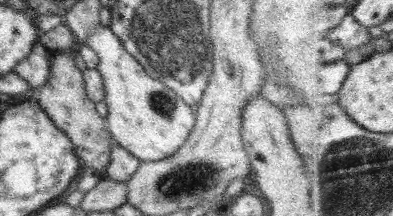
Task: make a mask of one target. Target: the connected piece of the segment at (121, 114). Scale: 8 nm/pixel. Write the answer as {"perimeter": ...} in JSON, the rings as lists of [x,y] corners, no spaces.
{"perimeter":[[[106,21],[97,25],[93,33],[87,37],[87,45],[98,54],[98,67],[95,68],[103,79],[105,102],[108,108],[107,130],[112,134],[114,141],[141,162],[160,161],[174,155],[195,126],[193,109],[173,89],[146,73],[142,65],[126,51],[120,38],[116,37]]]}

